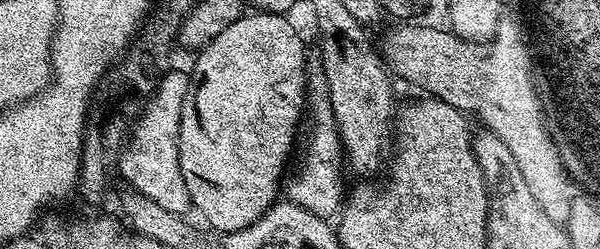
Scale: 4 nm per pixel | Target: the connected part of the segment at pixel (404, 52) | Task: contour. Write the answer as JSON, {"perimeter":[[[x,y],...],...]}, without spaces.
{"perimeter":[[[511,23],[500,25],[493,39],[485,45],[479,45],[470,42],[469,39],[462,39],[449,29],[441,31],[438,27],[410,26],[414,25],[398,25],[395,31],[390,31],[383,37],[380,54],[387,68],[397,78],[399,75],[404,82],[419,87],[422,90],[419,92],[444,101],[457,111],[469,113],[475,120],[478,118],[485,130],[498,135],[500,141],[504,141],[504,145],[512,149],[512,157],[516,157],[516,165],[520,165],[520,173],[524,173],[524,181],[528,181],[528,189],[532,189],[532,197],[536,197],[540,209],[544,209],[544,213],[548,213],[548,217],[552,217],[554,223],[566,225],[576,191],[546,128],[546,118],[542,115],[542,102],[538,100],[536,79],[532,74],[532,55],[524,38],[523,27]]]}

